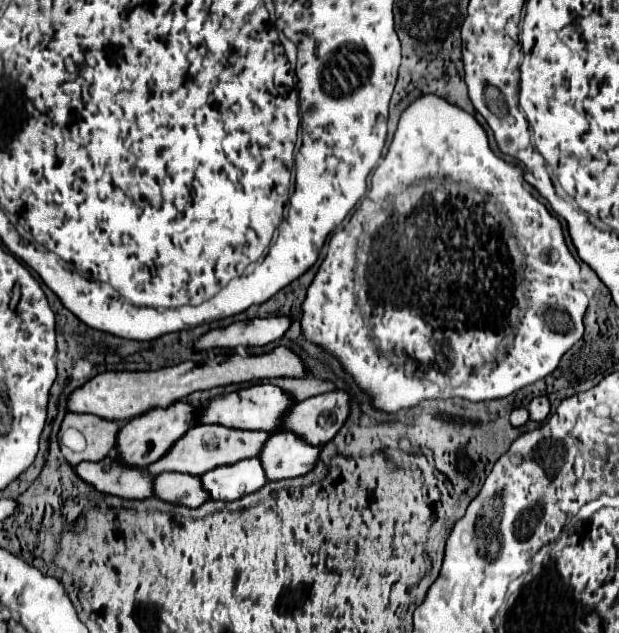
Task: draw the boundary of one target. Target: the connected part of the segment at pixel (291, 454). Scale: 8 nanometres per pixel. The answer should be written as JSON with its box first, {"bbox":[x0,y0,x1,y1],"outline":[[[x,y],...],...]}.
{"bbox":[259,430,323,480],"outline":[[[281,430],[277,434],[271,434],[269,446],[265,446],[265,454],[259,454],[259,458],[265,458],[265,466],[269,466],[273,480],[283,480],[311,472],[321,450],[323,444],[313,446],[295,432]]]}

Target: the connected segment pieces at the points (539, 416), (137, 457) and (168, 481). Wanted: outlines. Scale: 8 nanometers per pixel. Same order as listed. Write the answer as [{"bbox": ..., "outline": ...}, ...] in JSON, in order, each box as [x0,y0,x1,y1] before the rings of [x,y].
[{"bbox":[529,396,551,422],"outline":[[[539,396],[539,398],[533,398],[531,404],[529,404],[529,412],[531,412],[531,420],[535,422],[543,422],[547,418],[551,410],[551,404],[549,404],[549,398],[547,396]]]},{"bbox":[115,400,197,466],"outline":[[[177,400],[167,408],[151,408],[145,414],[129,420],[123,424],[121,434],[117,436],[117,450],[115,454],[125,454],[125,462],[137,462],[137,466],[149,466],[157,462],[161,456],[169,452],[169,448],[197,424],[197,406]]]},{"bbox":[157,472,211,508],"outline":[[[165,472],[157,478],[157,498],[165,502],[177,502],[183,506],[197,508],[211,500],[211,494],[203,488],[201,476],[191,476],[183,472]]]}]

